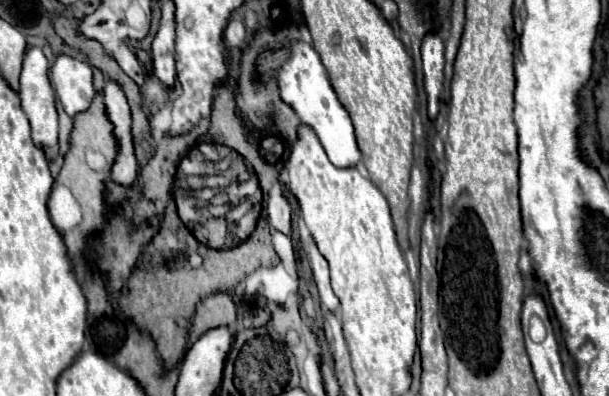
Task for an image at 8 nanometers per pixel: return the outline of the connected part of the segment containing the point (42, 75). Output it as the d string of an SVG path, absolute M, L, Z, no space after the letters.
M37 46L29 48L27 54L25 54L25 60L23 60L21 92L19 94L21 94L23 110L25 110L25 114L29 116L29 122L31 122L33 142L41 150L45 150L45 156L51 162L59 154L59 142L57 142L59 128L57 128L57 110L55 110L55 104L53 104L53 88L51 88L51 82L47 78L47 66L49 66L49 60L45 58L43 50L37 48Z

